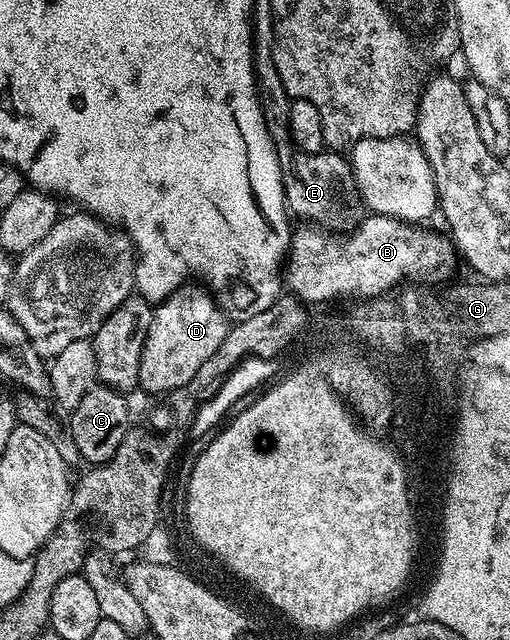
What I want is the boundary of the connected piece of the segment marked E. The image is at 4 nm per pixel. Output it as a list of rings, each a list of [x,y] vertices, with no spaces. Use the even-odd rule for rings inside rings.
[[[284,147],[284,161],[280,164],[280,176],[284,179],[284,202],[291,214],[319,225],[324,229],[332,229],[336,222],[344,223],[348,219],[348,206],[351,195],[354,195],[352,165],[343,154],[332,149],[325,149],[305,155],[296,153],[293,158],[288,155],[288,147]]]

